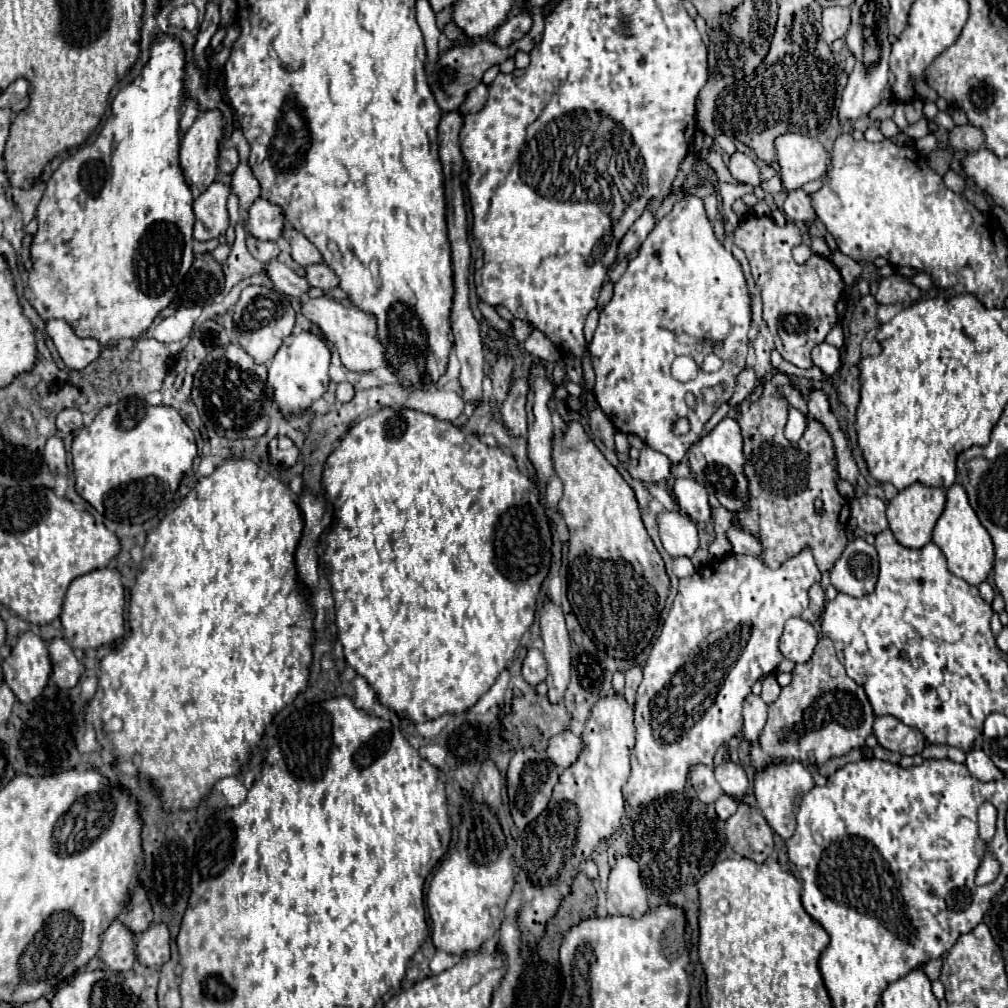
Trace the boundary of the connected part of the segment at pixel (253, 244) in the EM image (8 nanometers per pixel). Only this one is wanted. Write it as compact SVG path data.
M250 234L246 236L246 244L248 244L250 254L260 262L270 262L280 254L280 248L278 248L276 242L270 242L270 240L262 242L262 240L258 240L258 238L250 236Z

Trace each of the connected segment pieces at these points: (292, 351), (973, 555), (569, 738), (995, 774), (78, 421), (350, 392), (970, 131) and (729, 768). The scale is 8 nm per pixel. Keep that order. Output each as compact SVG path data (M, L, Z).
M300 332L286 338L268 368L268 384L274 390L274 402L278 404L278 410L284 418L304 414L312 406L312 402L316 402L328 390L328 364L330 350L314 334Z
M952 484L946 490L946 508L934 526L932 540L944 552L944 556L948 560L948 570L952 574L964 578L972 586L978 586L980 582L986 580L986 576L994 564L994 544L992 544L990 534L986 532L986 528L980 524L974 508L970 506L962 484Z
M566 730L566 732L554 734L548 740L546 754L548 754L548 760L554 762L558 768L566 768L574 764L574 758L578 758L580 750L582 750L582 740L576 734Z
M978 748L970 750L970 754L966 756L966 766L968 766L968 770L970 770L978 780L990 782L990 780L1002 778L1002 772L1000 772L1000 770L990 762L990 758L988 758L982 750L978 750Z
M76 408L62 410L56 418L56 428L64 434L76 434L82 428L82 412Z
M340 382L336 386L336 400L338 402L350 402L354 398L354 388L350 382Z
M964 124L964 126L954 126L954 130L950 132L950 146L952 150L976 150L980 146L984 146L984 132L978 126L972 124Z
M724 760L720 766L714 768L714 774L726 794L730 794L732 798L744 798L748 790L748 776L742 766L732 760Z

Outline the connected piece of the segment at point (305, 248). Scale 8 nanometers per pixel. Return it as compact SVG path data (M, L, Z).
M286 226L282 230L282 238L290 244L290 254L300 266L308 266L310 262L322 262L322 256L318 254L316 246L300 232L296 232L292 226Z

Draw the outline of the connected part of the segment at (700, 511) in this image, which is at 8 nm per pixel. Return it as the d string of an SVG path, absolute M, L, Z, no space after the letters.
M676 478L672 486L672 494L676 496L680 510L684 510L692 520L710 522L712 508L708 504L706 488L698 484L694 478Z

